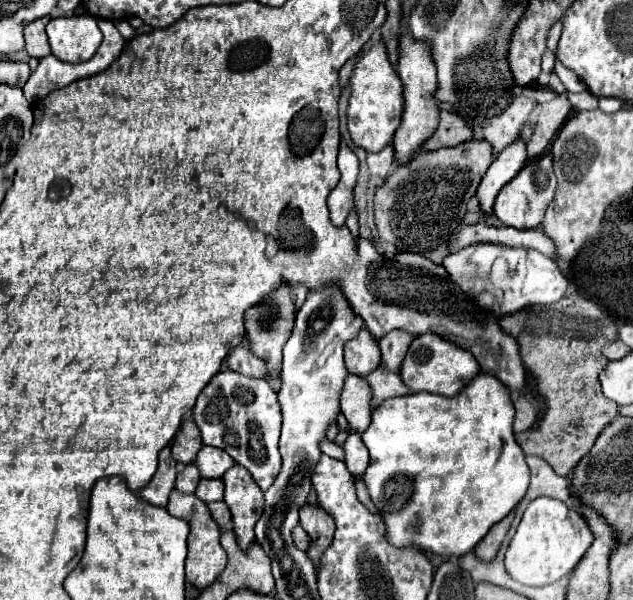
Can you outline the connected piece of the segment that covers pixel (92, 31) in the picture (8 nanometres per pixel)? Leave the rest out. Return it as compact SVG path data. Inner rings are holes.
M58 16L46 26L52 54L70 64L86 62L102 42L102 32L94 16Z

